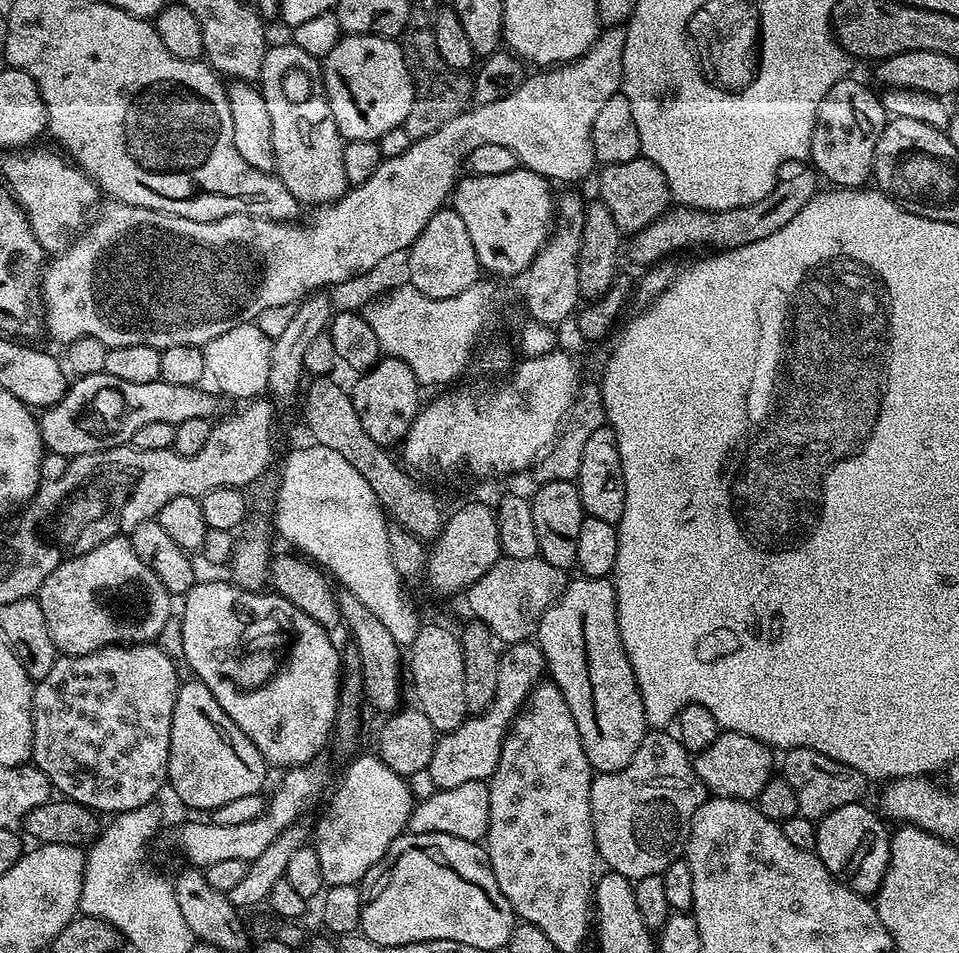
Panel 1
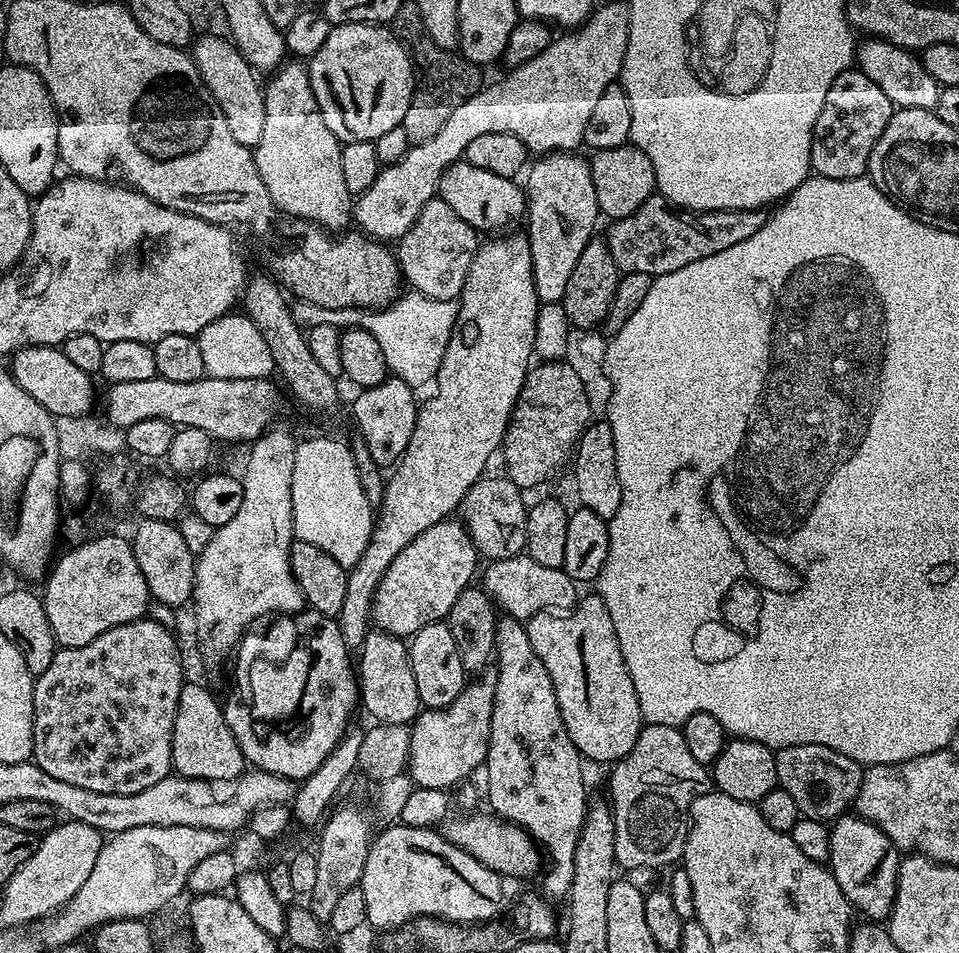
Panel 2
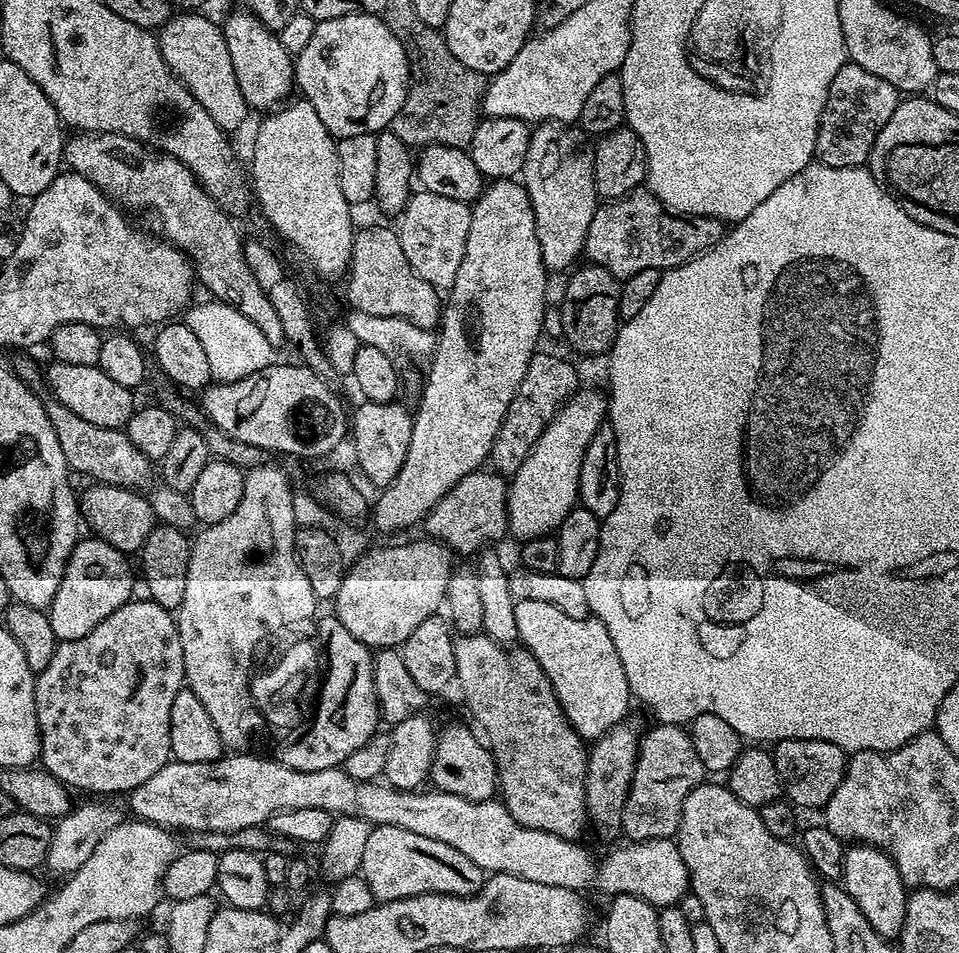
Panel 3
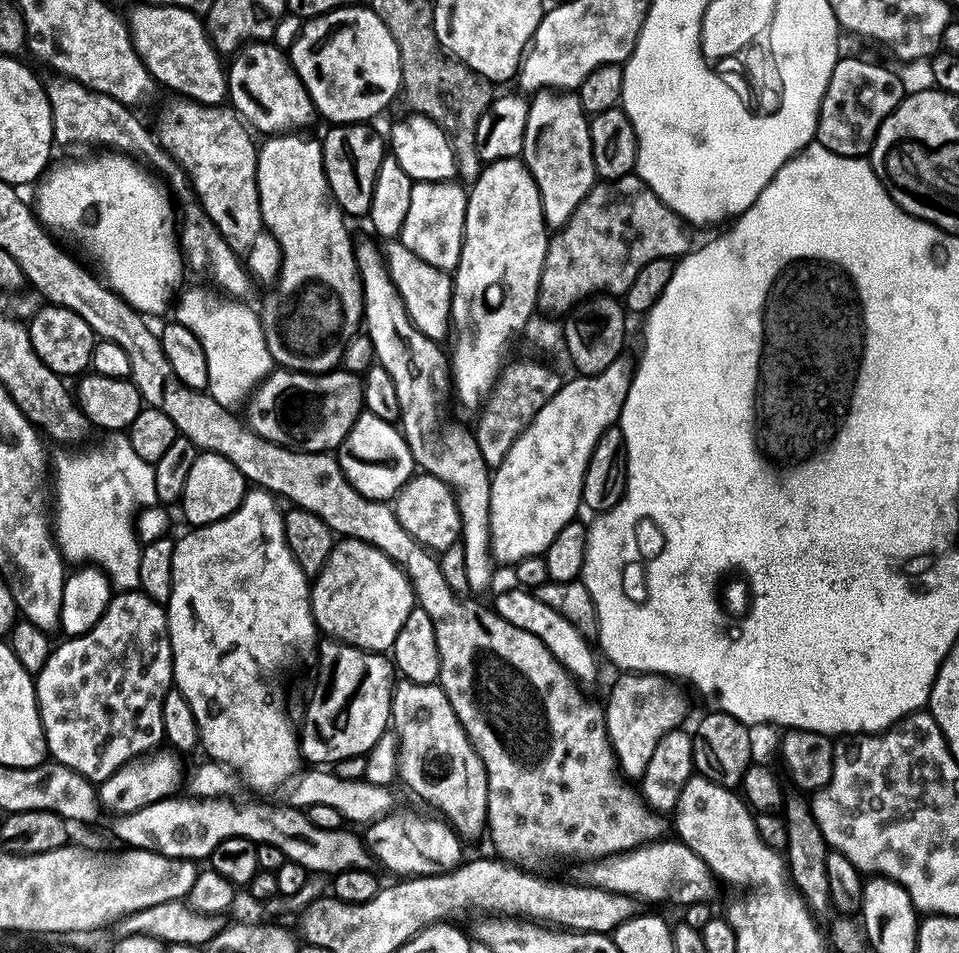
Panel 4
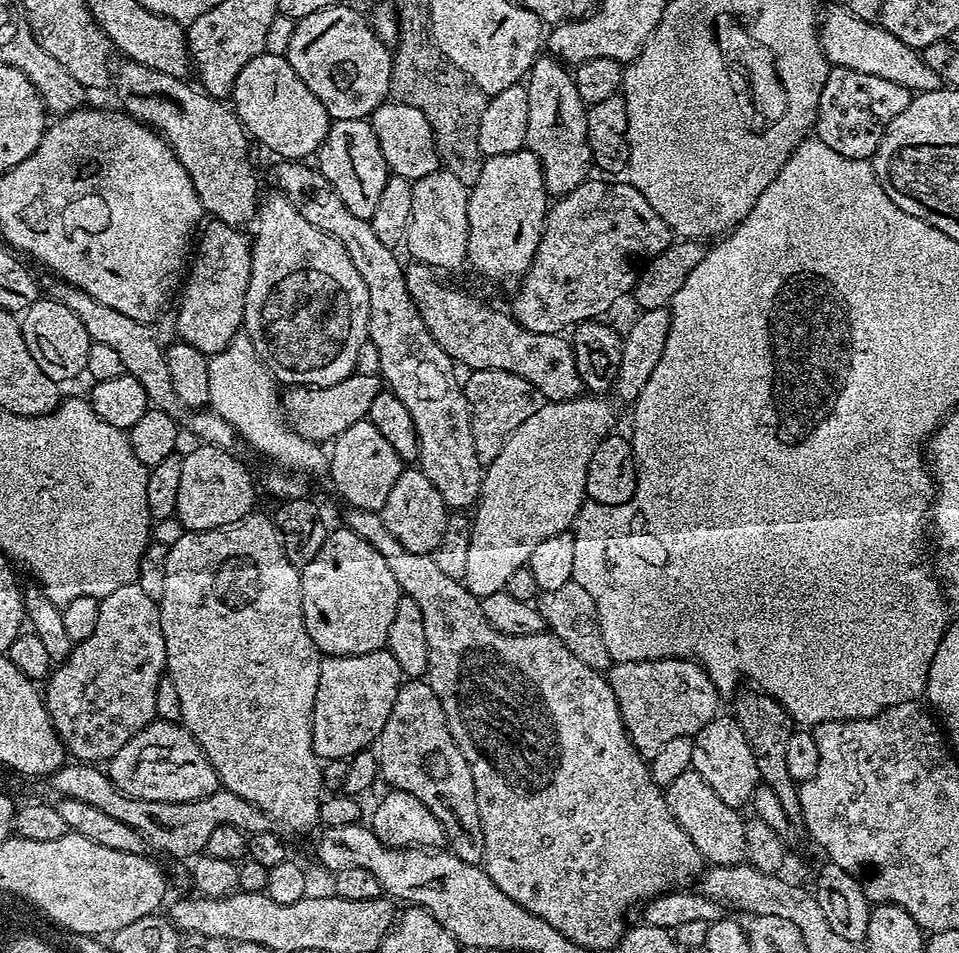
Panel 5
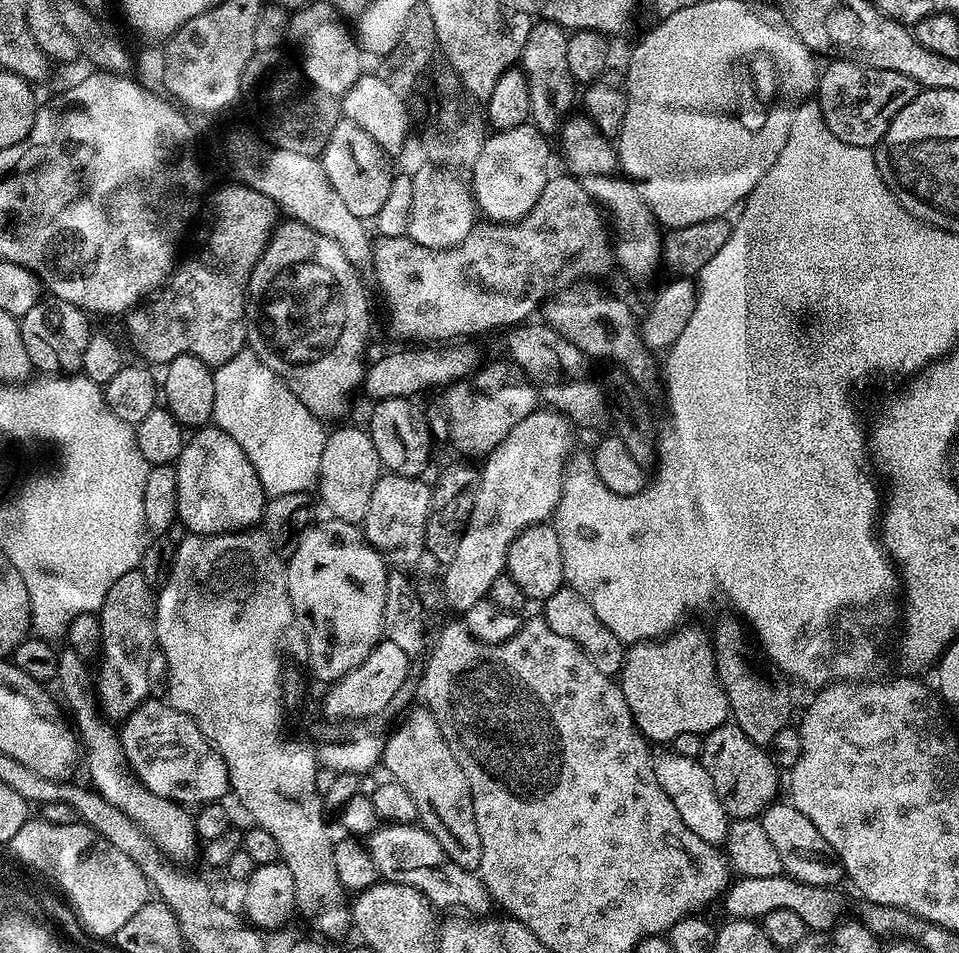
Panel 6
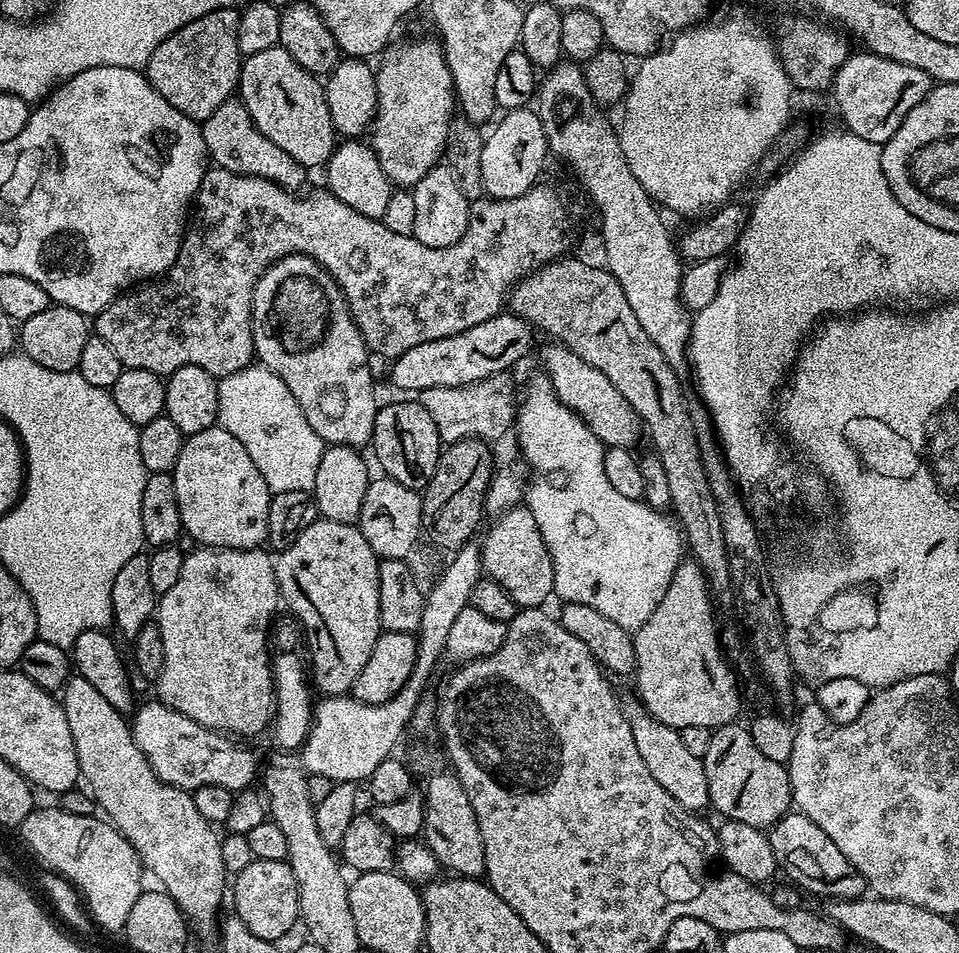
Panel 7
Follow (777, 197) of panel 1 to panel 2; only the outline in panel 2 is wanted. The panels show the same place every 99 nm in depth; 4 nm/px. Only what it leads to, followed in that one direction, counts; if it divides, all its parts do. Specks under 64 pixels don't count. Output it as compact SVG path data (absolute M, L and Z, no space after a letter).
M653 194L634 214L609 223L606 239L621 273L637 272L655 278L682 270L682 266L690 266L690 262L710 258L710 254L718 254L718 250L738 246L738 242L746 242L746 238L762 230L765 219L765 213L759 208L701 212L697 219L693 213L671 204L665 196Z

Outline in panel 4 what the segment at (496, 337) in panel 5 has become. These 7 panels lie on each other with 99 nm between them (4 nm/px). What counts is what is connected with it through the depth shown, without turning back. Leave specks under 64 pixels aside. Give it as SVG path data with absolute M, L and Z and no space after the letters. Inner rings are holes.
M392 238L383 245L384 261L388 264L388 273L396 287L396 293L406 306L406 314L414 322L422 334L426 334L437 342L443 341L448 328L452 324L452 281L453 277L441 270L430 266L430 262L422 262L418 254L406 250L399 239ZM388 244L388 245L387 245Z

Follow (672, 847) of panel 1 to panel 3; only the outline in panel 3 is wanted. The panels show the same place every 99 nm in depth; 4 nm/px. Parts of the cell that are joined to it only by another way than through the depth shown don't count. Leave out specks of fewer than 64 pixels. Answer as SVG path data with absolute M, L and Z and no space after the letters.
M656 722L653 725L648 733L641 735L634 778L624 807L622 832L632 842L675 837L680 831L686 794L706 780L702 758L698 758L698 750L694 750L689 729L678 724Z

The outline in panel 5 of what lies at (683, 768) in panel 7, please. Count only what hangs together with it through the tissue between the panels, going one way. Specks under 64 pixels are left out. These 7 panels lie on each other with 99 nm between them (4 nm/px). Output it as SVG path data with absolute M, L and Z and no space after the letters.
M689 770L678 774L674 782L666 785L664 797L668 803L668 809L672 811L682 830L691 838L694 846L709 865L745 863L748 855L744 829L745 817L737 809L726 806L726 802L722 802L722 798L714 794L714 790L700 777L699 772Z

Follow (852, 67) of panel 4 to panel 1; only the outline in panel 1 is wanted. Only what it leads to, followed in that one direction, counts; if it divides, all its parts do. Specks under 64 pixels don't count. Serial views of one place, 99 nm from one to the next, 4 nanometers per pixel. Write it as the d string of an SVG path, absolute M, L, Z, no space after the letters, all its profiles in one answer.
M845 78L830 86L830 94L826 94L826 98L822 98L822 106L818 106L812 131L811 167L815 168L823 179L825 176L830 182L829 185L838 188L862 188L873 179L872 163L876 157L878 138L882 138L882 130L890 119L884 111L880 96L872 93L866 85L852 79Z

